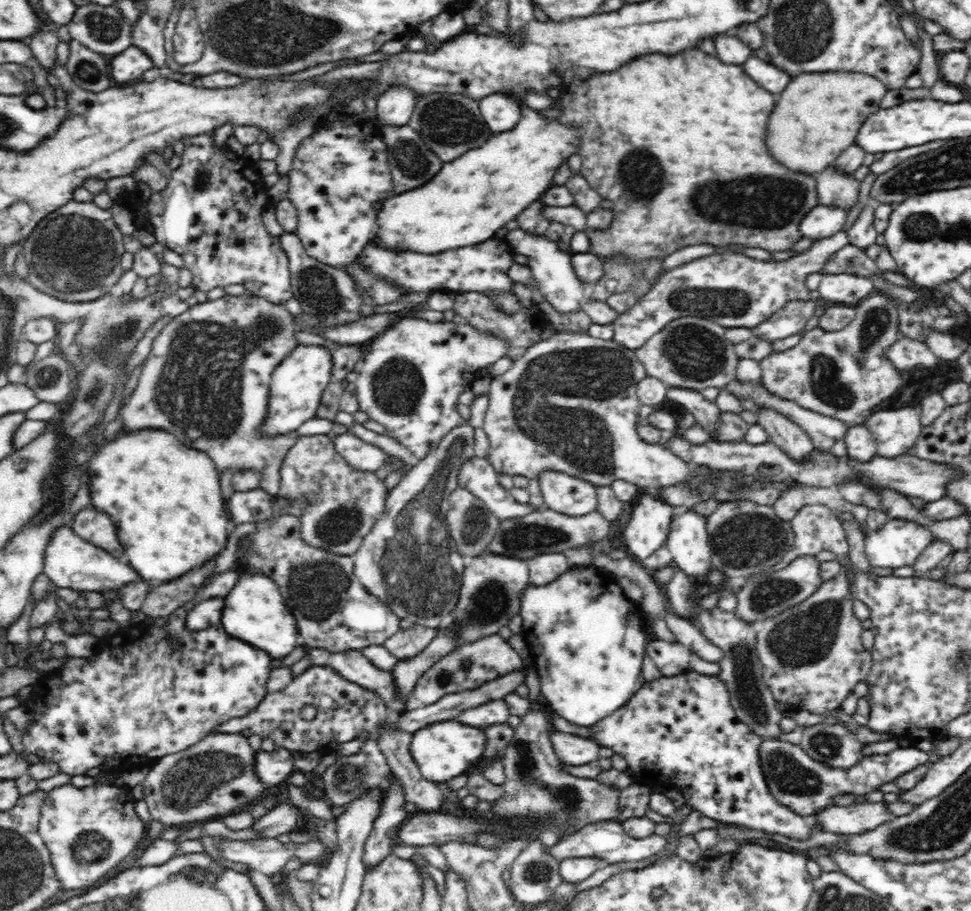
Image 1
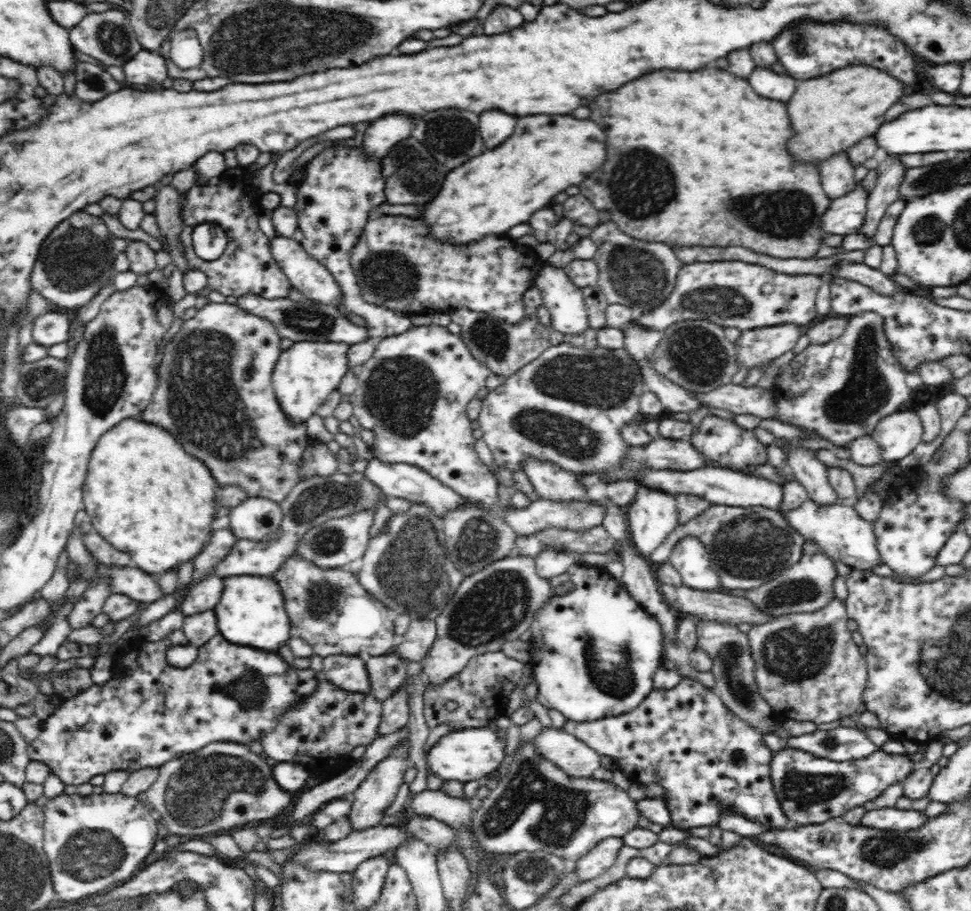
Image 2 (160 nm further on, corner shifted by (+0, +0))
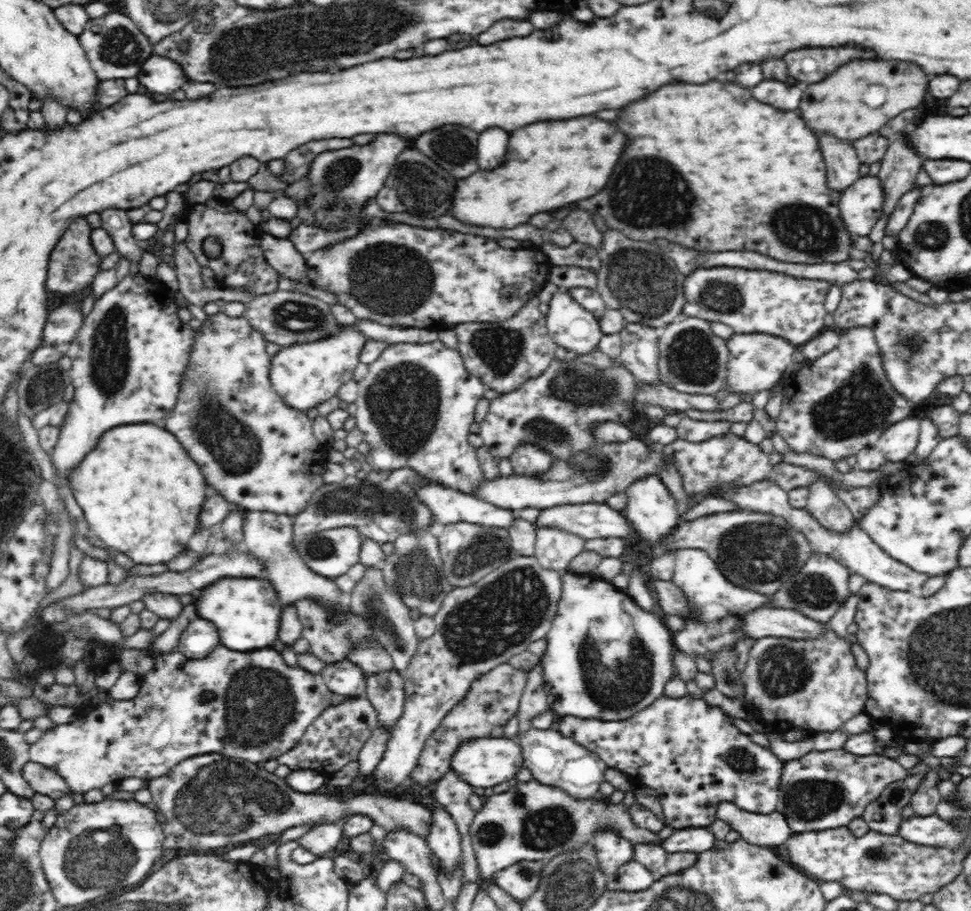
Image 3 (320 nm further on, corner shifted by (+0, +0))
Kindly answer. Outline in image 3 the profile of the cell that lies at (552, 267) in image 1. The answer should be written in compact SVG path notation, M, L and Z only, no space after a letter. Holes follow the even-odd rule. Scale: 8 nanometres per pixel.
M556 289L551 294L548 306L548 312L545 315L547 329L557 346L562 346L562 348L577 355L590 354L598 345L603 335L599 327L599 320L596 319L591 311L578 304L578 301L572 297L572 293L568 289L565 292Z

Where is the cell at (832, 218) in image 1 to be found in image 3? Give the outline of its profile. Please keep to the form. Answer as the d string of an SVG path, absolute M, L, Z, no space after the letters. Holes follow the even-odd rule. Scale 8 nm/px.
M875 176L860 177L843 190L838 200L839 220L852 236L868 236L882 215L884 191Z

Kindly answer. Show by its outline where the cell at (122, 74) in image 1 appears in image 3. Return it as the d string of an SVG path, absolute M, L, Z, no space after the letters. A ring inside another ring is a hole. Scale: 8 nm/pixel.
M154 53L143 63L137 78L149 93L170 96L180 90L184 83L190 82L188 78L182 78L182 74L183 71L174 60Z

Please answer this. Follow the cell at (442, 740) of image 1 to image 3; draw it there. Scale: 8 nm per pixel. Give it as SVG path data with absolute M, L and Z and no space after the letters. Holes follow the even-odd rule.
M478 736L464 739L450 758L451 769L458 773L460 779L476 788L489 788L491 791L497 787L508 785L508 780L516 778L518 770L523 767L521 748L514 739L505 737Z

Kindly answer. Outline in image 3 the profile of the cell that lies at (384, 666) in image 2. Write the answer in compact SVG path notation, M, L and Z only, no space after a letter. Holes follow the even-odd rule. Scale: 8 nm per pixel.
M396 668L366 676L364 696L377 709L379 726L394 726L402 716L405 703L403 676Z

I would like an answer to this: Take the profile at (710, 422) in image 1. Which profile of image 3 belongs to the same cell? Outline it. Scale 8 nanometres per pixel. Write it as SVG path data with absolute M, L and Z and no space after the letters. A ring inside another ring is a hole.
M640 322L628 323L620 332L622 350L620 363L630 371L637 382L662 383L659 363L659 330Z

